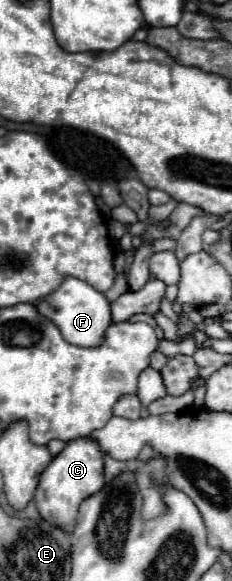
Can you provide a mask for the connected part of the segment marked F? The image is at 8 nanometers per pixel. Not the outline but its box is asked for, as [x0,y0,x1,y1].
[35,277,111,347]

